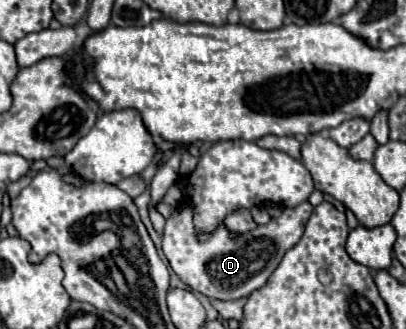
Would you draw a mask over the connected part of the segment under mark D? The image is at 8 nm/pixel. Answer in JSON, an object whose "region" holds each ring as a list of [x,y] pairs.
{"region":[[[303,201],[297,207],[283,209],[283,213],[271,219],[265,225],[257,225],[255,229],[235,235],[225,223],[221,223],[215,231],[207,235],[205,241],[199,241],[197,229],[193,225],[193,209],[189,205],[175,207],[173,215],[165,223],[163,231],[163,253],[169,259],[171,269],[193,289],[211,299],[241,299],[249,297],[255,289],[263,287],[269,275],[277,269],[283,255],[301,239],[305,223],[311,215],[313,207],[309,201]]]}

